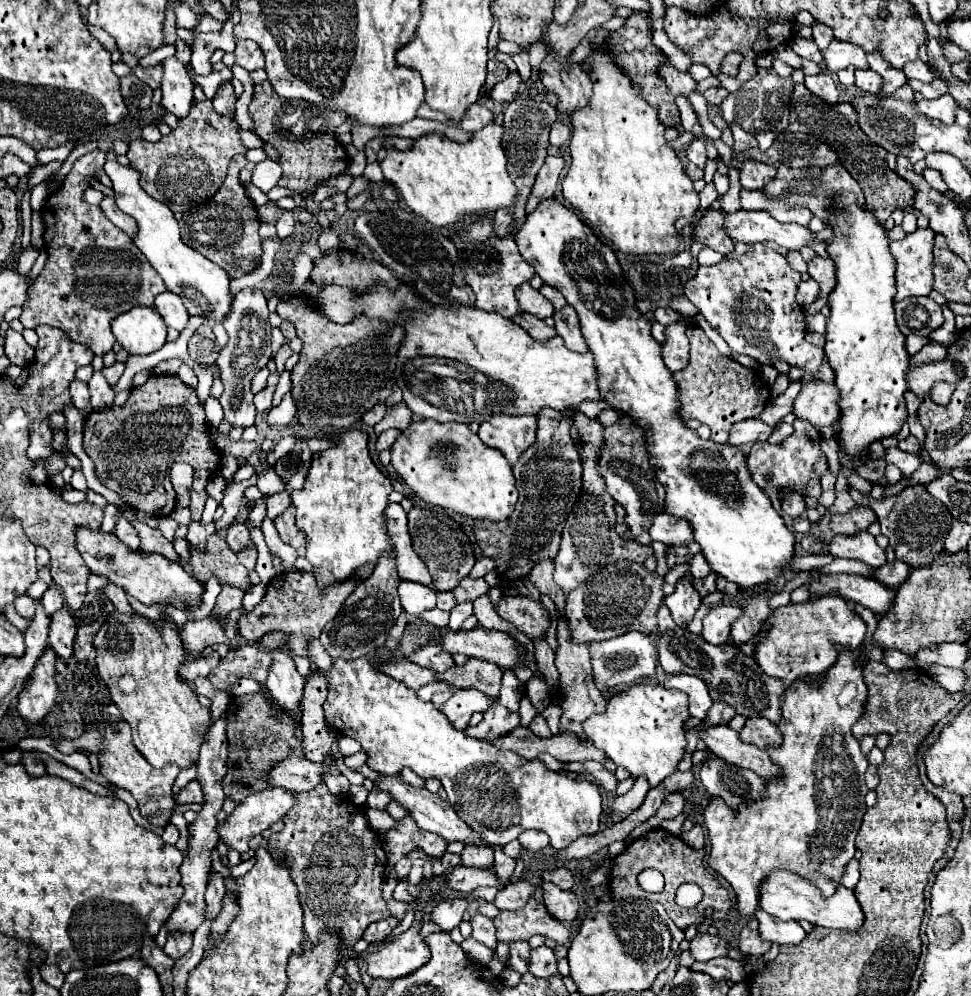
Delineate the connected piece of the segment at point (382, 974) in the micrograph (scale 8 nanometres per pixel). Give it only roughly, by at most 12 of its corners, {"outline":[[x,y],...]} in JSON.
{"outline":[[407,930],[361,952],[371,978],[393,980],[423,966],[423,938]]}

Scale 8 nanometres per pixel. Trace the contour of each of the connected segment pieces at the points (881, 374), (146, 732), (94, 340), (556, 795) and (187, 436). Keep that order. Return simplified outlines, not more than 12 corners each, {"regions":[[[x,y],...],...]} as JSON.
{"regions":[[[839,196],[825,356],[839,450],[897,436],[909,352],[895,260],[875,216]],[[117,610],[97,672],[153,768],[191,768],[213,726],[173,622]],[[77,158],[41,210],[47,262],[19,318],[103,356],[161,276],[83,192]],[[335,660],[325,720],[369,768],[437,778],[489,846],[561,850],[601,824],[589,780],[457,730],[431,702]],[[153,374],[85,418],[97,478],[129,508],[171,514],[169,470],[195,470],[193,520],[221,466],[203,406]]]}

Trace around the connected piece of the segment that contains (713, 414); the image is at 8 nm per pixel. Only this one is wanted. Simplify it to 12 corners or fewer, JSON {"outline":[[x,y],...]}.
{"outline":[[689,326],[689,364],[673,374],[679,418],[723,444],[771,390]]}

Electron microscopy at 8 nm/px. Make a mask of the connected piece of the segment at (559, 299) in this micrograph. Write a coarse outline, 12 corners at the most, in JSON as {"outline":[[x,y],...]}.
{"outline":[[543,284],[539,292],[555,310],[567,304],[557,290]]}

